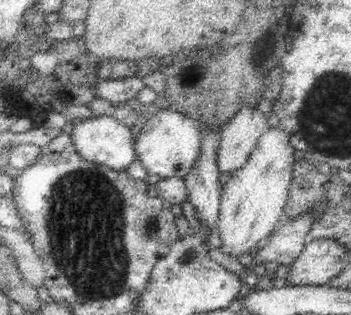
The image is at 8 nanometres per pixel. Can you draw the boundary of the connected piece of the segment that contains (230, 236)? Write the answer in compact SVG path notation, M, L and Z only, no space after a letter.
M280 126L271 127L259 136L256 148L246 164L231 173L220 195L216 228L220 234L219 251L222 254L238 258L246 252L256 251L285 219L284 207L291 185L293 164L296 162L294 151L288 133L280 129Z

